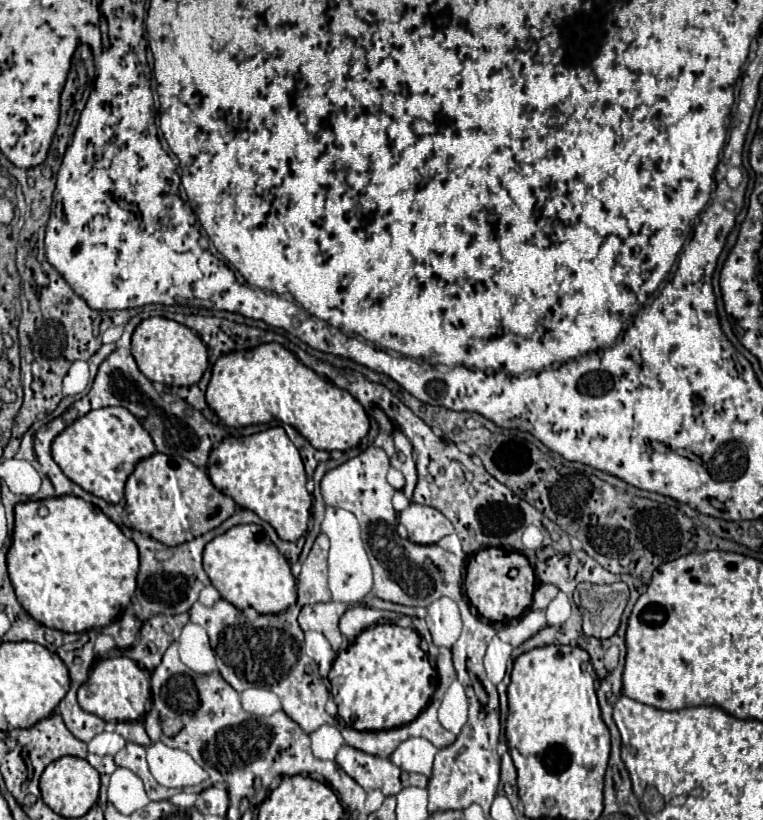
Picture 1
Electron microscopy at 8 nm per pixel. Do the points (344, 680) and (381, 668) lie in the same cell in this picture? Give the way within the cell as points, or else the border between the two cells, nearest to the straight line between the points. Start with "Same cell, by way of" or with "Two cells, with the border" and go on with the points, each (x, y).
Same cell, by way of (371, 683)

